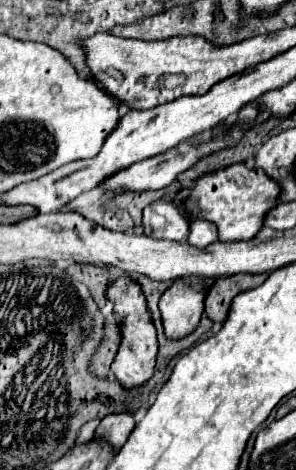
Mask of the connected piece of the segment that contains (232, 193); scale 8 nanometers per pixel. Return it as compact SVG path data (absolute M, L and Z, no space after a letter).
M232 164L224 170L198 178L190 190L190 198L184 208L190 216L204 218L218 226L218 240L252 240L262 228L266 212L278 206L280 184L260 172L260 168L248 168L246 164Z

